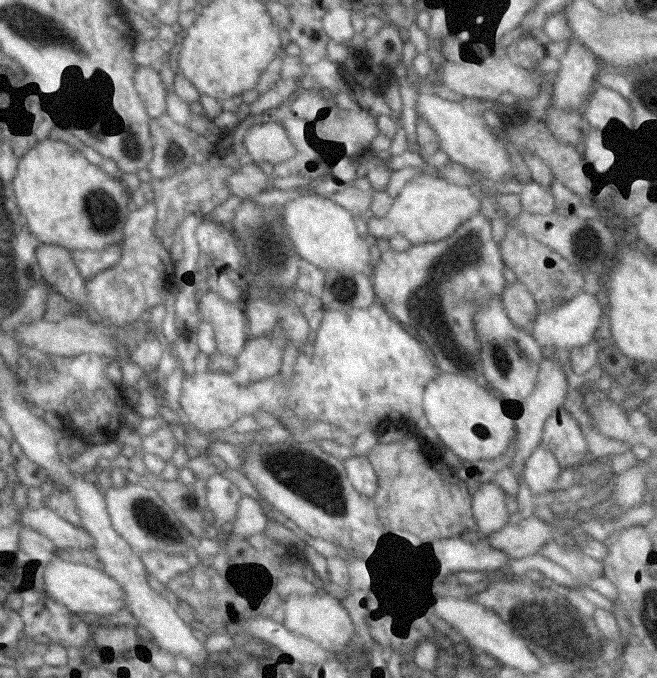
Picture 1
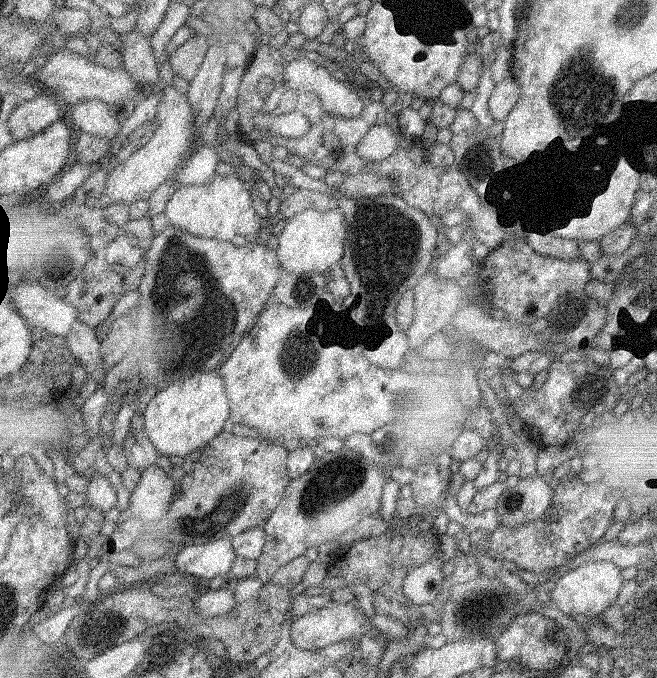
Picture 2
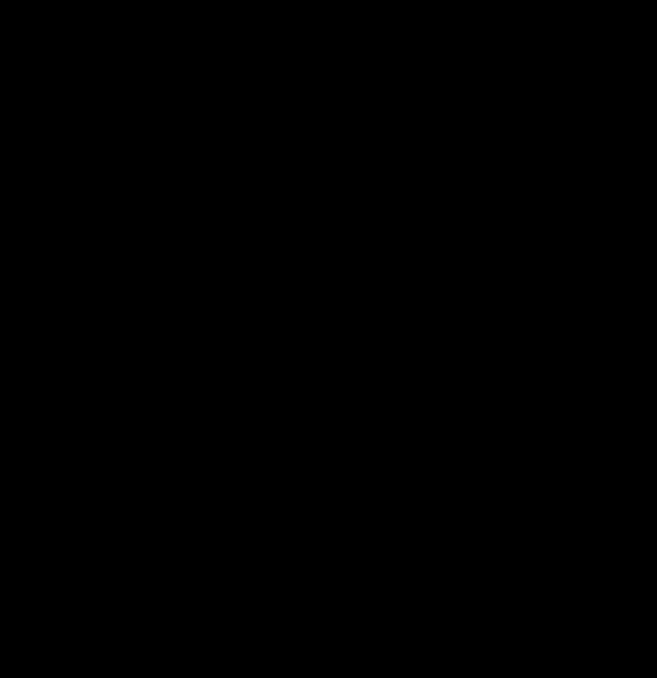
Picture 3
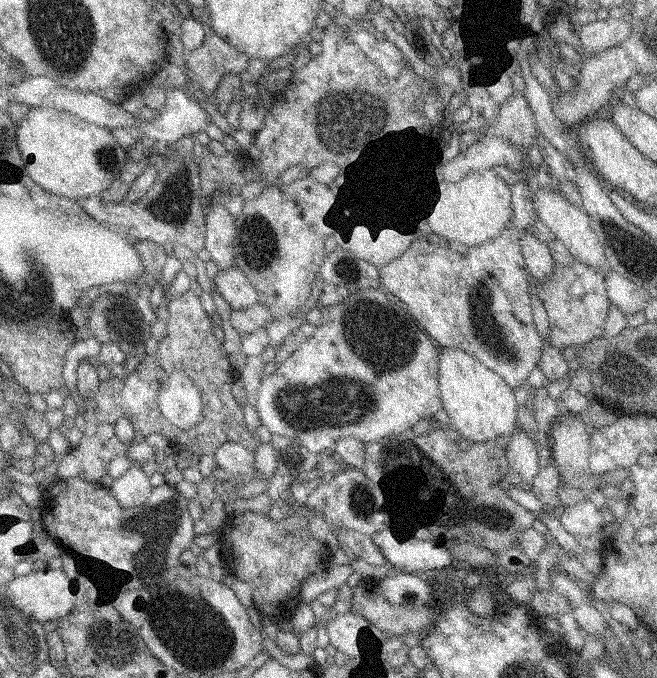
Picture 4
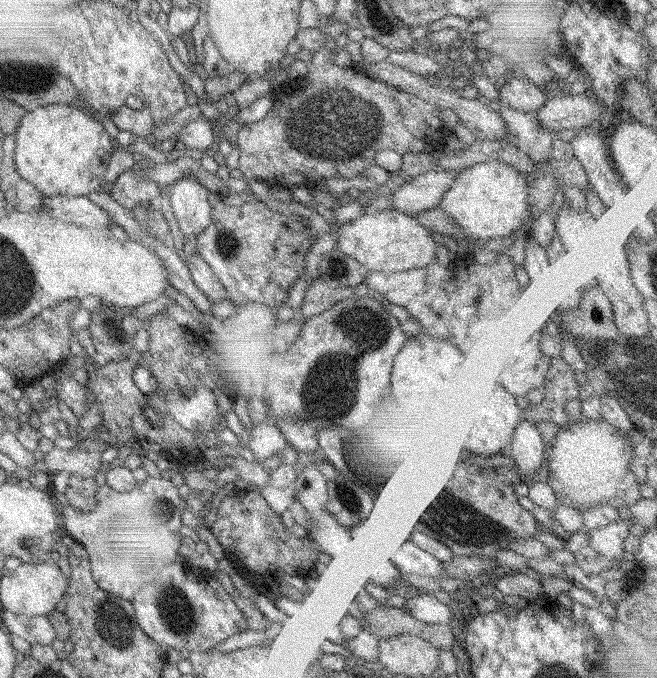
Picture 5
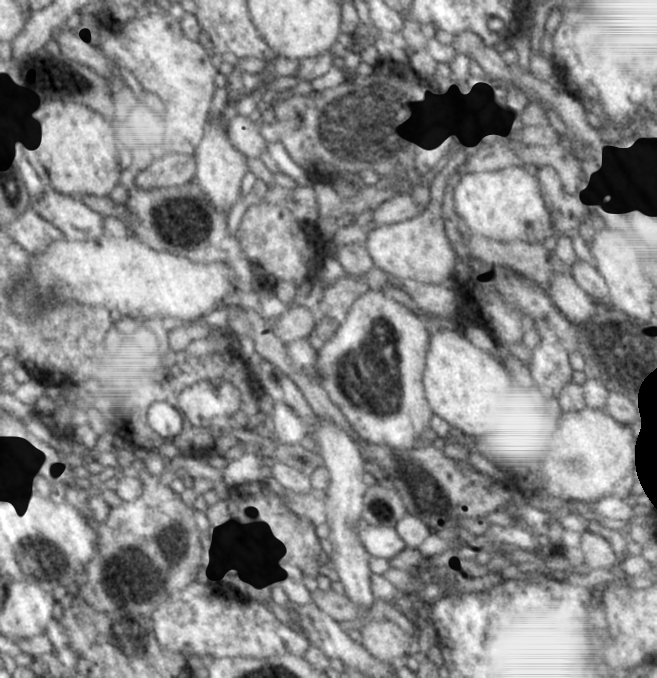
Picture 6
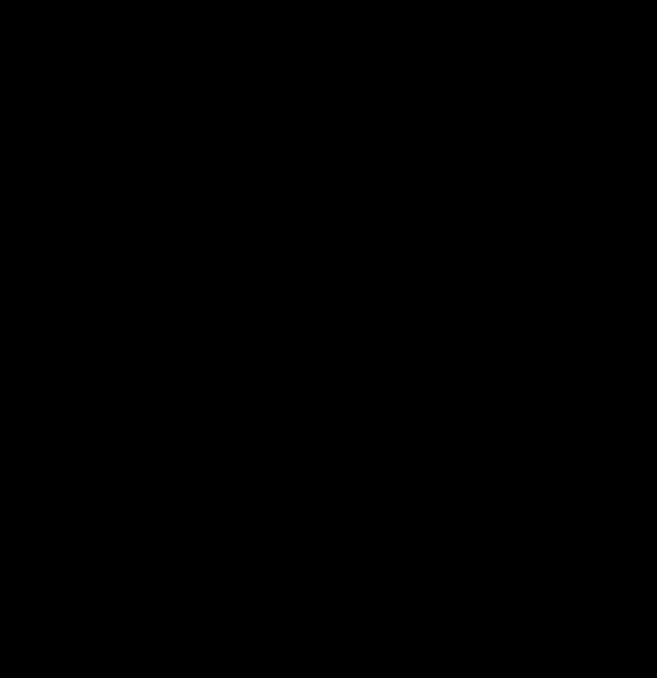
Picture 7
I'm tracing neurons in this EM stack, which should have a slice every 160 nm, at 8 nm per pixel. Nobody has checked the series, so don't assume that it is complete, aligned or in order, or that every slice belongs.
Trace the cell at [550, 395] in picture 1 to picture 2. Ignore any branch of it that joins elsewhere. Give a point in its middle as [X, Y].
[83, 343]

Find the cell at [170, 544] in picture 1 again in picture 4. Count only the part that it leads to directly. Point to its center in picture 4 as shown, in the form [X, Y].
[133, 488]

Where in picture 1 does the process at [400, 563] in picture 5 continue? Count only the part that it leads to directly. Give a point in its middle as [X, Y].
[447, 556]

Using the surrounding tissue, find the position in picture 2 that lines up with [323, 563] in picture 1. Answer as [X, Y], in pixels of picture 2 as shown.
[333, 563]

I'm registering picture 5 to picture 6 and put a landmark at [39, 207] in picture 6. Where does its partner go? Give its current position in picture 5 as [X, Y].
[20, 198]

